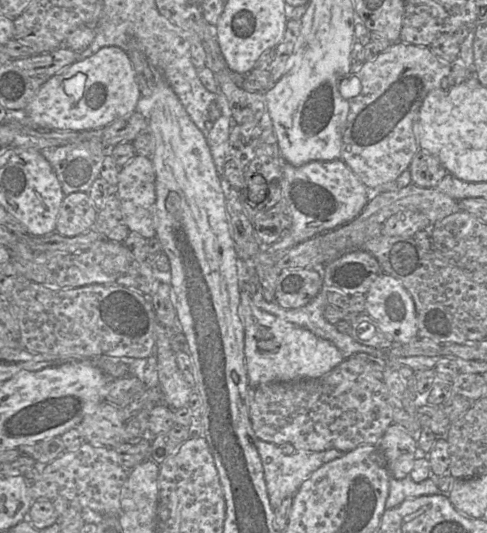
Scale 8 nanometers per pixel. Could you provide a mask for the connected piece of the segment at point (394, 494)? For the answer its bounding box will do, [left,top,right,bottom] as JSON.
[385,475,443,508]

